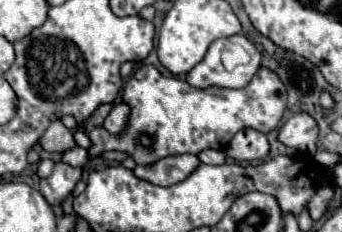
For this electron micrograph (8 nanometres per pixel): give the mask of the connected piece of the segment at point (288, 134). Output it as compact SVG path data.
M296 112L282 128L280 128L280 142L294 148L298 154L314 156L318 150L318 124L314 116L306 112Z

